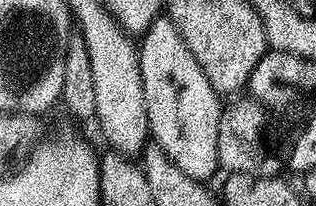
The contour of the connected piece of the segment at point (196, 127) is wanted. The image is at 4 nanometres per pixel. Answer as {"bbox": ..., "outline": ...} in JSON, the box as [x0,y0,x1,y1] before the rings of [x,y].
{"bbox":[139,16,223,183],"outline":[[[159,16],[139,38],[139,68],[143,72],[143,96],[147,100],[147,120],[152,141],[191,180],[208,183],[213,173],[218,173],[217,149],[219,148],[219,120],[223,109],[222,99],[207,80],[199,60],[191,56],[187,40],[175,28],[168,16]]]}

